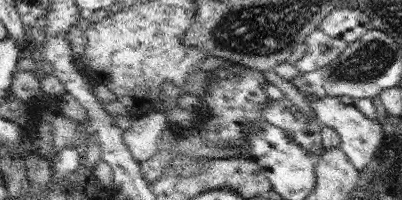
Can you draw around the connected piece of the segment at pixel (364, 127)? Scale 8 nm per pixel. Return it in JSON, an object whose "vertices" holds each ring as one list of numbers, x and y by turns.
{"vertices":[[306,93,304,97,309,101,316,113,316,117,323,123,324,126,330,126,338,132,341,137,340,148,348,156,348,159,354,164,357,170,363,170,374,161,376,153,378,153,382,142,384,141,384,132,382,124,378,120,372,120,366,117,355,103,346,105,340,101,340,97,314,97,310,93]]}

